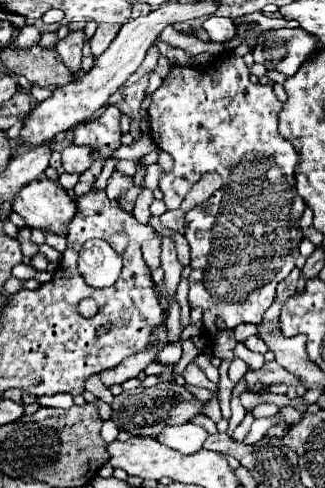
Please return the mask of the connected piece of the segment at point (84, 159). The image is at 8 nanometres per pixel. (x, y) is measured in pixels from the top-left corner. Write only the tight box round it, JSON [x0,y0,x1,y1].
[62,145,92,175]

